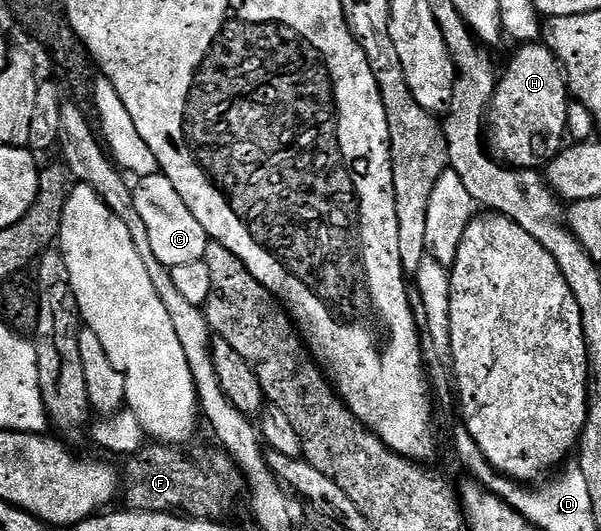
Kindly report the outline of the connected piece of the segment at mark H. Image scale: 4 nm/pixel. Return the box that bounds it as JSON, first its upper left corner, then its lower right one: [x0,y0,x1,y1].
[487,44,571,170]

